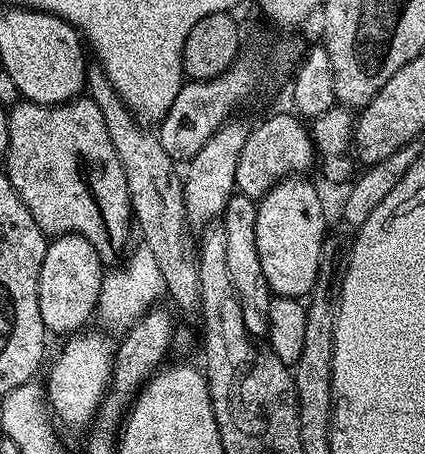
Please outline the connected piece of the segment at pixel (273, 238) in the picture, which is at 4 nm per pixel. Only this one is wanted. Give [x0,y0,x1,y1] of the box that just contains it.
[256,178,326,297]

